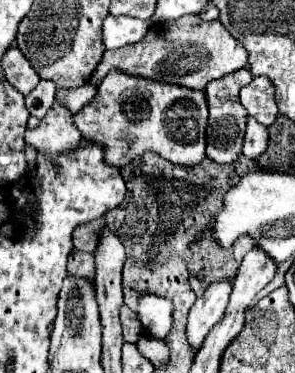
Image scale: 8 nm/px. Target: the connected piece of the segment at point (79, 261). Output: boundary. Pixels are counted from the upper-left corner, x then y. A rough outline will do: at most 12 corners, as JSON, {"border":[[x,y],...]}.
{"border":[[72,251],[68,275],[94,277],[94,255]]}

